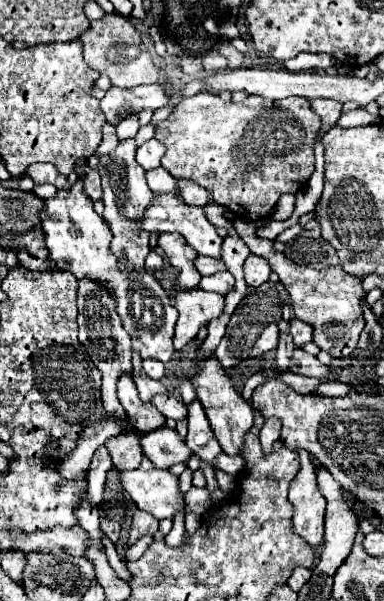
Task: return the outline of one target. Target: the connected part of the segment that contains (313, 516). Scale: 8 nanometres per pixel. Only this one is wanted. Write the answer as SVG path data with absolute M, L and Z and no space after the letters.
M306 451L298 455L300 455L300 469L298 475L292 479L288 493L288 499L294 505L294 529L312 547L318 547L322 543L326 499L318 489L318 473L314 457Z

